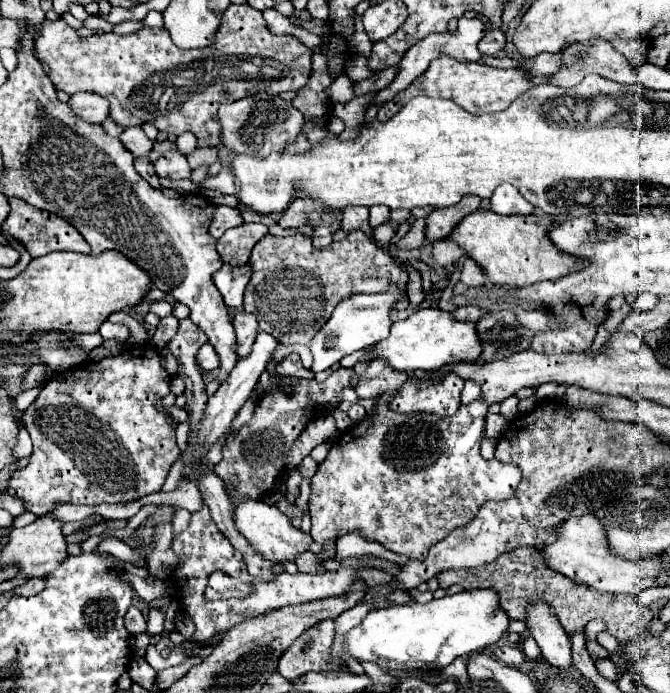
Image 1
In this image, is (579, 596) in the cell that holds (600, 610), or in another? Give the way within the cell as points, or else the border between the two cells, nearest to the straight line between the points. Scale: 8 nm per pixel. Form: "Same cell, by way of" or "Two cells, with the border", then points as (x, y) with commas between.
Same cell, by way of (590, 601)

